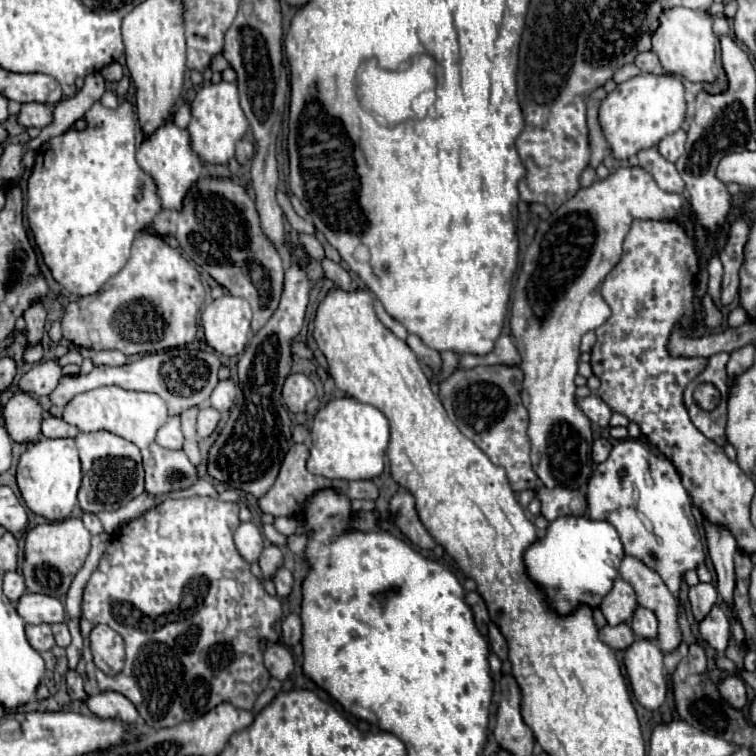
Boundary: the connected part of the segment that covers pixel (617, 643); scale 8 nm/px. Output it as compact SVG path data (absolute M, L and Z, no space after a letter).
M621 623L617 627L605 625L605 627L599 629L599 639L603 643L607 643L611 649L625 651L635 641L635 633L631 631L631 627L627 623Z

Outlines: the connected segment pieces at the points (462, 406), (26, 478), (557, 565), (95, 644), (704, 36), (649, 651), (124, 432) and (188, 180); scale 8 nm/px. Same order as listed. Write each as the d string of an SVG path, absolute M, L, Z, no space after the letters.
M497 363L469 371L455 371L447 381L439 385L439 397L447 409L449 419L467 439L477 443L477 447L481 447L481 451L495 465L505 467L513 491L537 487L537 475L531 469L529 461L529 417L527 409L521 403L521 383L523 373L517 365Z
M41 439L29 445L17 465L17 485L33 513L49 521L67 519L77 505L77 491L81 485L81 463L75 439Z
M565 515L549 523L547 535L525 551L525 565L529 577L547 593L551 605L565 615L583 603L589 607L599 605L611 591L623 557L619 535L611 523Z
M97 625L89 633L89 643L91 643L93 661L103 673L113 675L123 669L125 645L123 645L121 635L117 635L117 631L105 625Z
M671 7L659 15L659 27L651 39L651 51L659 57L663 69L673 75L681 75L689 81L715 81L713 63L715 63L715 45L713 35L715 15L693 11L687 7Z
M637 639L625 651L625 667L635 699L645 709L659 709L667 695L664 654L649 639Z
M97 387L93 391L81 393L73 397L65 405L63 419L71 425L75 425L79 431L99 431L105 429L109 433L115 433L131 443L135 443L139 449L149 447L149 443L155 441L157 431L169 421L167 403L153 393L137 393L137 391L125 391L121 387Z
M165 123L141 143L141 147L137 149L137 163L155 181L161 209L169 211L181 211L181 199L185 199L185 191L189 191L189 187L203 175L203 163L189 145L189 133L175 127L173 123Z

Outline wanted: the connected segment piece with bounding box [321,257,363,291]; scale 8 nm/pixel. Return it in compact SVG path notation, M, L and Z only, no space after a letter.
M323 259L321 261L321 265L323 265L323 271L325 271L325 275L335 283L335 285L339 285L341 289L347 289L347 291L351 291L351 289L357 289L357 287L363 287L363 281L359 279L359 277L355 277L355 275L351 275L341 263L335 263L335 261L331 261L331 259Z

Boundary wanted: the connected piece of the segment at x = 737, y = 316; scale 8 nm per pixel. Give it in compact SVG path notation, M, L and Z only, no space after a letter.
M738 306L729 313L727 321L728 325L734 328L744 324L748 319L746 311L741 306Z

